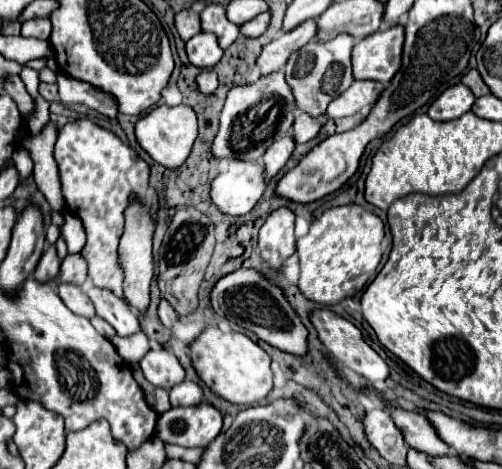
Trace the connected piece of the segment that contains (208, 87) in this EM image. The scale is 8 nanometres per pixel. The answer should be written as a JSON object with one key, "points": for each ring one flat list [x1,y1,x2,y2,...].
{"points":[[203,71,197,75,197,87,201,93,211,95,217,89,219,81,217,81,217,73,215,71]]}

